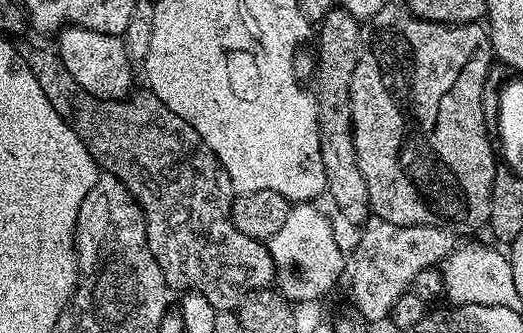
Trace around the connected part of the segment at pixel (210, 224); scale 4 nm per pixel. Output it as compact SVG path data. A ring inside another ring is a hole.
M22 44L19 52L27 67L31 67L39 87L43 87L43 95L47 95L51 107L55 107L55 111L59 111L59 115L73 128L75 135L83 139L83 147L87 147L91 159L95 159L98 170L115 173L136 199L137 206L145 216L149 250L151 255L155 255L155 263L159 263L163 279L169 286L177 291L202 293L211 307L218 311L233 311L251 291L268 289L274 284L275 262L268 244L233 228L233 220L229 218L230 198L221 197L221 193L234 192L233 181L223 163L219 163L217 156L201 140L199 131L195 131L191 123L179 119L175 111L171 111L154 93L148 91L130 92L127 99L120 101L104 101L83 91L83 87L71 79L71 71L63 67L61 57L52 48Z

